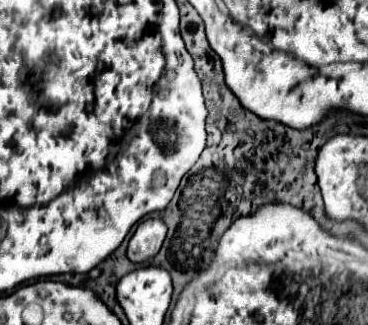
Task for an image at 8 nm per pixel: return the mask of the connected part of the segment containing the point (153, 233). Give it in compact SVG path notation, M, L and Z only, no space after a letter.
M146 219L138 225L128 243L128 259L132 263L144 263L152 259L166 239L166 225L160 219Z

